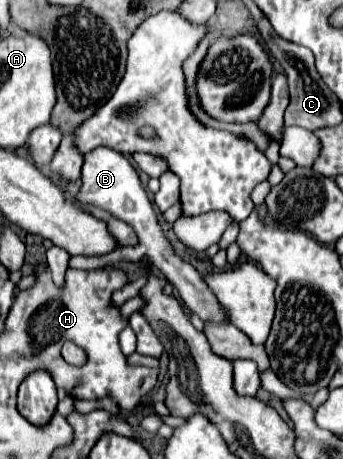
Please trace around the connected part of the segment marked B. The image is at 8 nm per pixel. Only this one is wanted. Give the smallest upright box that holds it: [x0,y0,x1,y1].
[69,147,227,323]

